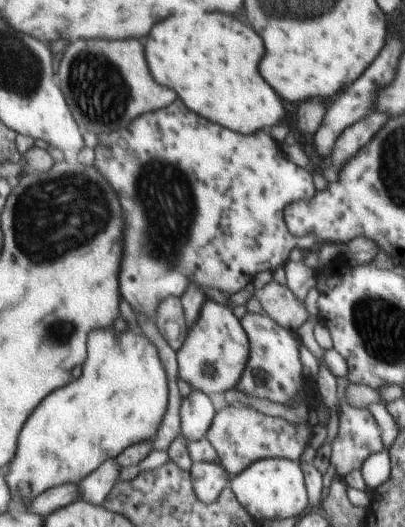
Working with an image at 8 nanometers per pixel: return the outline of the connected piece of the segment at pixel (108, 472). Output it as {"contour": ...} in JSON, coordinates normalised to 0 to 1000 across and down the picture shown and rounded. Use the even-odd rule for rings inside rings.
{"contour":[[[289,869],[267,871],[195,917],[200,947],[247,960],[296,911],[301,882]]]}

